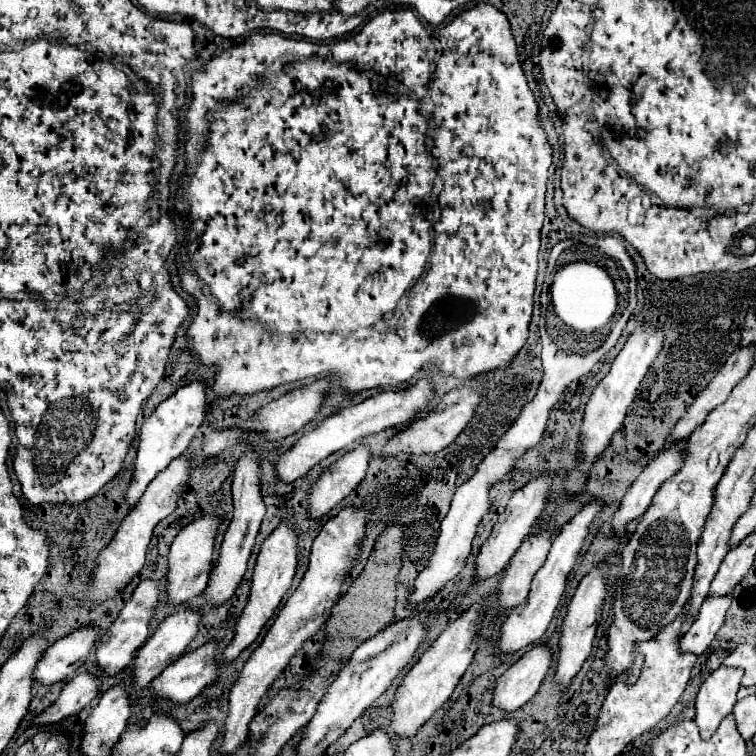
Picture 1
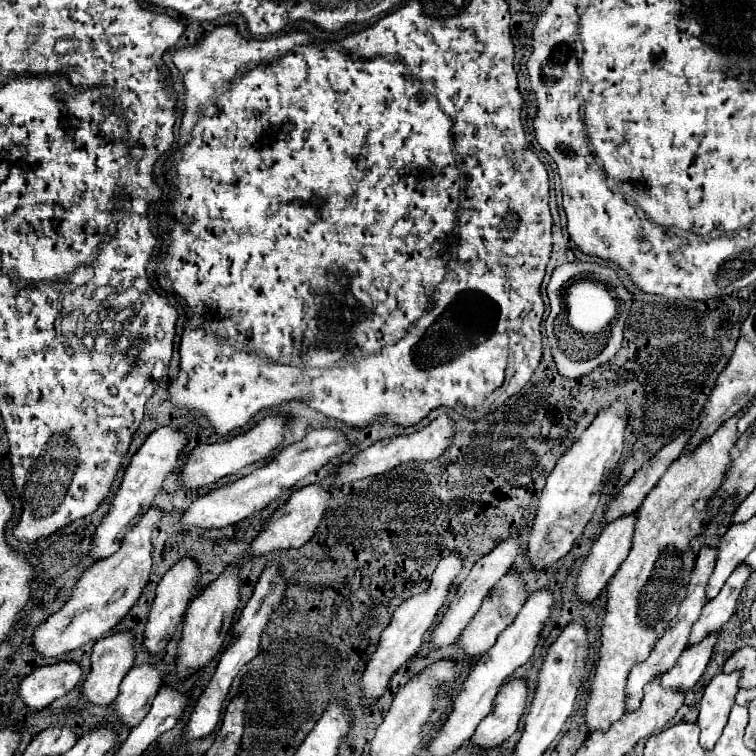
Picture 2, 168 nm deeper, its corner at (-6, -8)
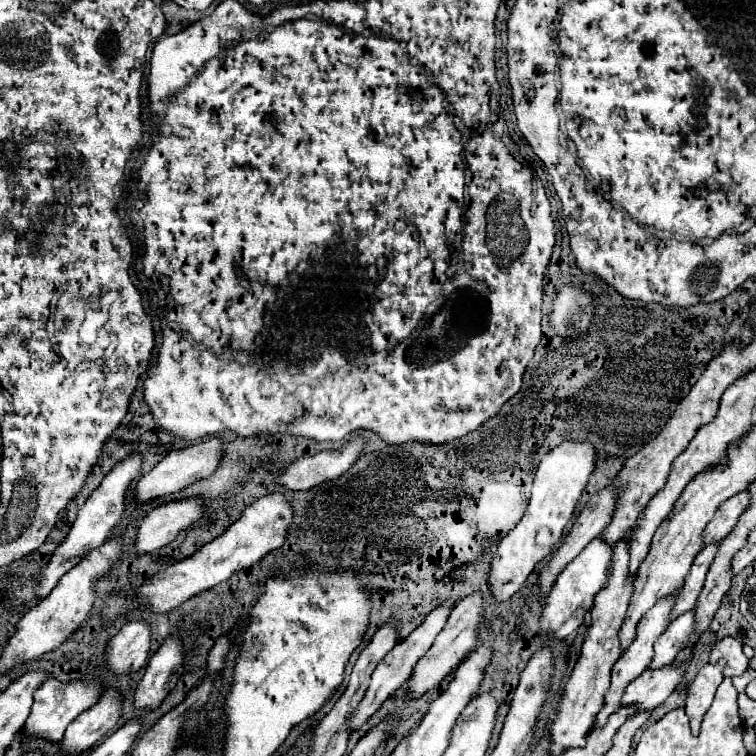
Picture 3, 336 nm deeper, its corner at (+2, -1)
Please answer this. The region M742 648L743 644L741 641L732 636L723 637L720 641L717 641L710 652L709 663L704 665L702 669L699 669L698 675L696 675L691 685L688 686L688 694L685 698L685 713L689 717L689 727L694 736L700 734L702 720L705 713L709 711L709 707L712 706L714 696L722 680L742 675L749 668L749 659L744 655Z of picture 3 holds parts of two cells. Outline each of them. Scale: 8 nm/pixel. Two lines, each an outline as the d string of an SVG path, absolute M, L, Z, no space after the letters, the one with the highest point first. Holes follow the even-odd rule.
M726 636L716 642L709 657L709 663L725 660L724 678L733 678L746 672L749 668L748 657L743 653L743 644L732 636Z
M725 660L716 663L707 663L699 669L694 681L688 686L685 698L685 713L689 717L689 727L694 736L700 734L702 720L705 713L712 706L716 691L724 680L723 670Z

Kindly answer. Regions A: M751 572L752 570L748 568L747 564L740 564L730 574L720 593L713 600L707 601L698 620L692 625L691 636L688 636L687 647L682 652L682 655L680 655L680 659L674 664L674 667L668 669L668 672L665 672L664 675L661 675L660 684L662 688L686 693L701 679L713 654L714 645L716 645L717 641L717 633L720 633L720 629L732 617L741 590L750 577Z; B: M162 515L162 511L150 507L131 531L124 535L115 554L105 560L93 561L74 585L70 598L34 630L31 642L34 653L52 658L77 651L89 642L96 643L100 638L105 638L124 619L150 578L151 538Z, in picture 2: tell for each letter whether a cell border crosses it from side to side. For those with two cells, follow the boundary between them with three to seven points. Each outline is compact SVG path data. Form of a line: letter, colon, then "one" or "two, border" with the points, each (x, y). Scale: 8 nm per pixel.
A: two, border (716, 633), (707, 635), (698, 643), (687, 647)
B: one

